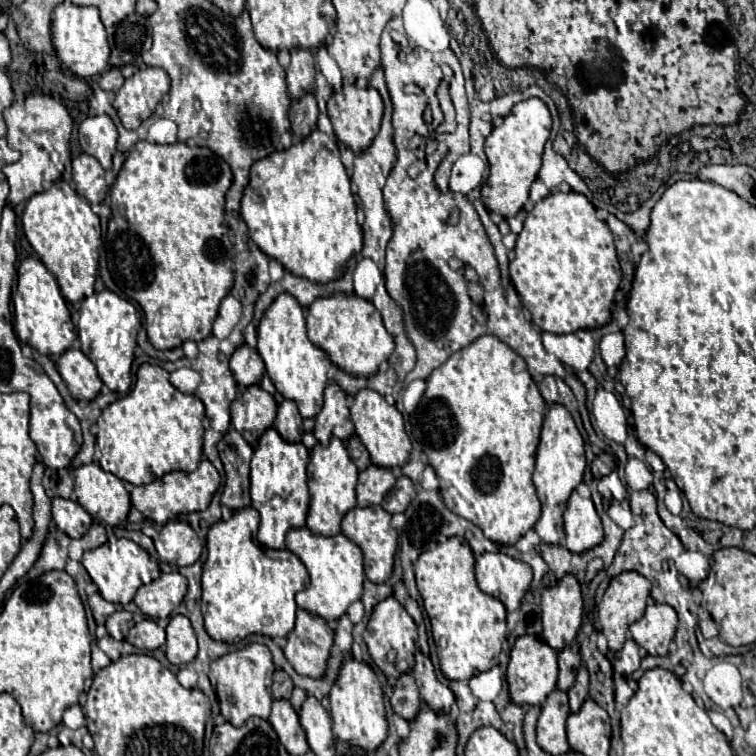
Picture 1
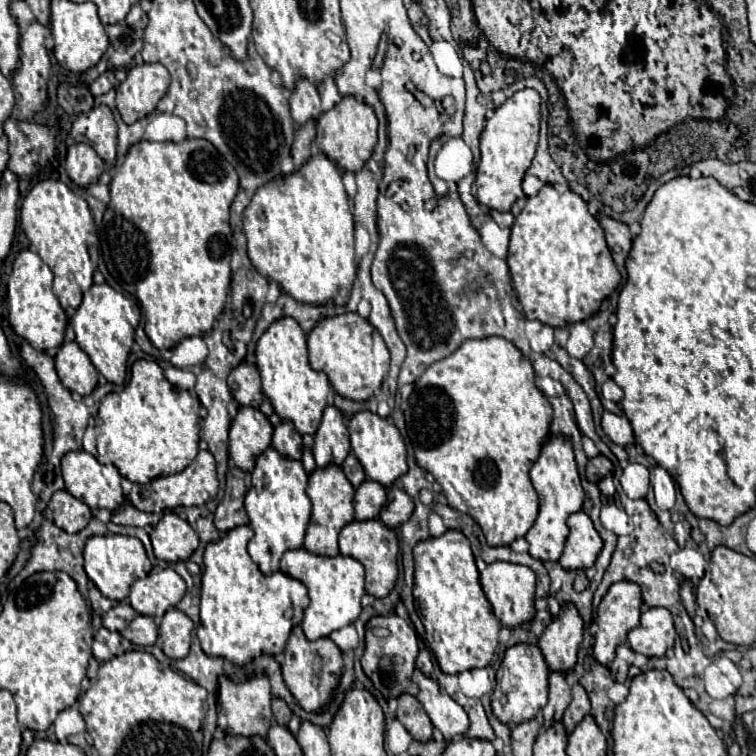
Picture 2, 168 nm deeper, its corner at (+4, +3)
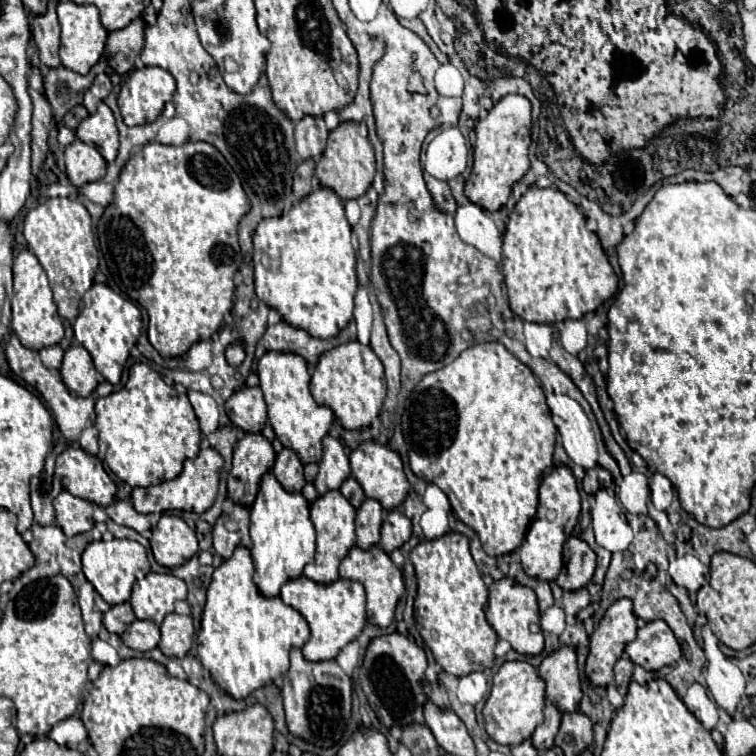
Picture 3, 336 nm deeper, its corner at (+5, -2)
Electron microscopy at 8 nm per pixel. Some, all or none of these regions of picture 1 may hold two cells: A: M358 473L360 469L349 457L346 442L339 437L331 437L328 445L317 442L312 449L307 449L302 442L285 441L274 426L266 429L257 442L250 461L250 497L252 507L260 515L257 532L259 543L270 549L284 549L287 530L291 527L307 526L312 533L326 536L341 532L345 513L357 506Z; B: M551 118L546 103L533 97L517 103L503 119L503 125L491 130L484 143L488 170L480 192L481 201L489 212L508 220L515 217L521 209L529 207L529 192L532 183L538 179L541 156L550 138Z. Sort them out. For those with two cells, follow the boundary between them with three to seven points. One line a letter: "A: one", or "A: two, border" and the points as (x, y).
A: two, border (309, 449), (305, 468), (309, 496), (305, 520), (306, 525)
B: one

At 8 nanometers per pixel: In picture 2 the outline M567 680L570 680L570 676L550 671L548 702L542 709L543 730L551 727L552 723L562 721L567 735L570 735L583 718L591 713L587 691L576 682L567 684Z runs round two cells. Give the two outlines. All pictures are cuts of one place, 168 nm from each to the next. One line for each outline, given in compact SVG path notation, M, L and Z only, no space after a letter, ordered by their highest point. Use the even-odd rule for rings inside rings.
M550 671L548 679L548 702L542 709L543 725L542 729L552 726L552 723L562 721L563 713L569 703L571 703L571 682L570 676L562 672Z
M576 682L571 684L571 697L571 703L568 704L562 717L562 724L567 735L572 734L572 731L582 722L583 718L591 713L591 703L587 691L581 684Z

